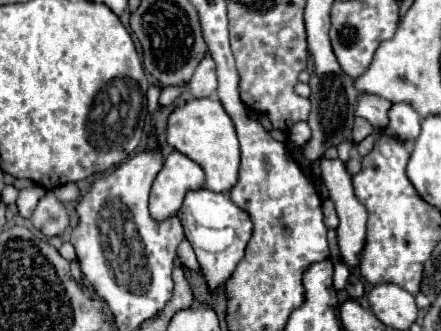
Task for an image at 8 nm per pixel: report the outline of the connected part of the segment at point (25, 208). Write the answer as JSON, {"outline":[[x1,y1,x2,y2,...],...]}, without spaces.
{"outline":[[33,186,33,188,25,188,19,192,19,198,17,198,17,210,23,218,31,218,39,198,45,194,45,190,41,186]]}

